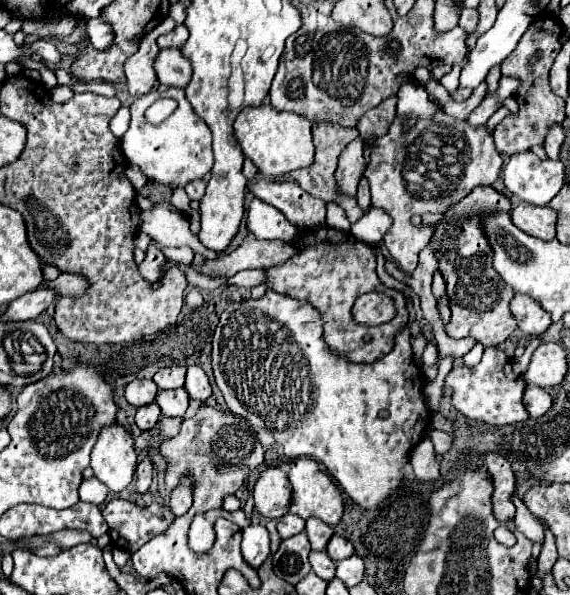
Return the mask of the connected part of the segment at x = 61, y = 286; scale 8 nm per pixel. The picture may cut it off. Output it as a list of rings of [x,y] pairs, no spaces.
[[[61,273],[55,281],[47,283],[47,285],[39,285],[39,287],[53,287],[59,295],[81,295],[81,291],[85,291],[87,281],[81,279],[81,275],[71,275],[71,273]]]

